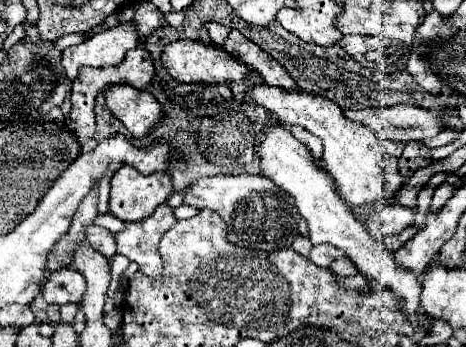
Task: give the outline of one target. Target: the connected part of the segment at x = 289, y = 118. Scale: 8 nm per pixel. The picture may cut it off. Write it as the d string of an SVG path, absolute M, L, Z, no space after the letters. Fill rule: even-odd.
M254 85L246 93L252 97L252 101L256 101L256 105L262 105L266 111L270 111L280 123L284 123L284 125L300 125L306 131L310 131L310 133L314 133L316 137L322 139L322 163L324 163L324 169L328 169L328 173L334 177L342 197L348 203L364 205L364 203L380 201L380 199L384 199L388 203L396 203L394 195L404 185L404 177L400 175L398 165L392 161L390 165L380 167L378 165L378 149L366 149L364 147L364 125L346 119L342 109L336 103L332 103L326 97L312 95L312 93L306 93L306 91L286 91L286 89L276 89L276 87L270 87L270 85Z

